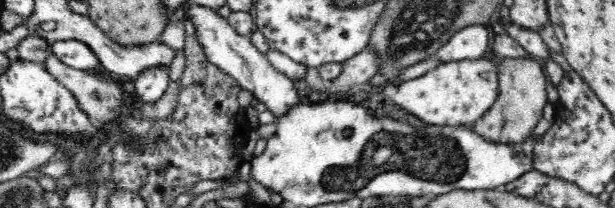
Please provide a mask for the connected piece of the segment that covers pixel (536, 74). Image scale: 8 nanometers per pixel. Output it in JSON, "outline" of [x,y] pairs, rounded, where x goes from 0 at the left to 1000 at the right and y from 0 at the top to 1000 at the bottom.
{"outline":[[[865,274],[821,279],[810,313],[811,447],[795,538],[769,601],[780,659],[808,692],[844,692],[855,678],[883,563],[889,505],[888,341]]]}

